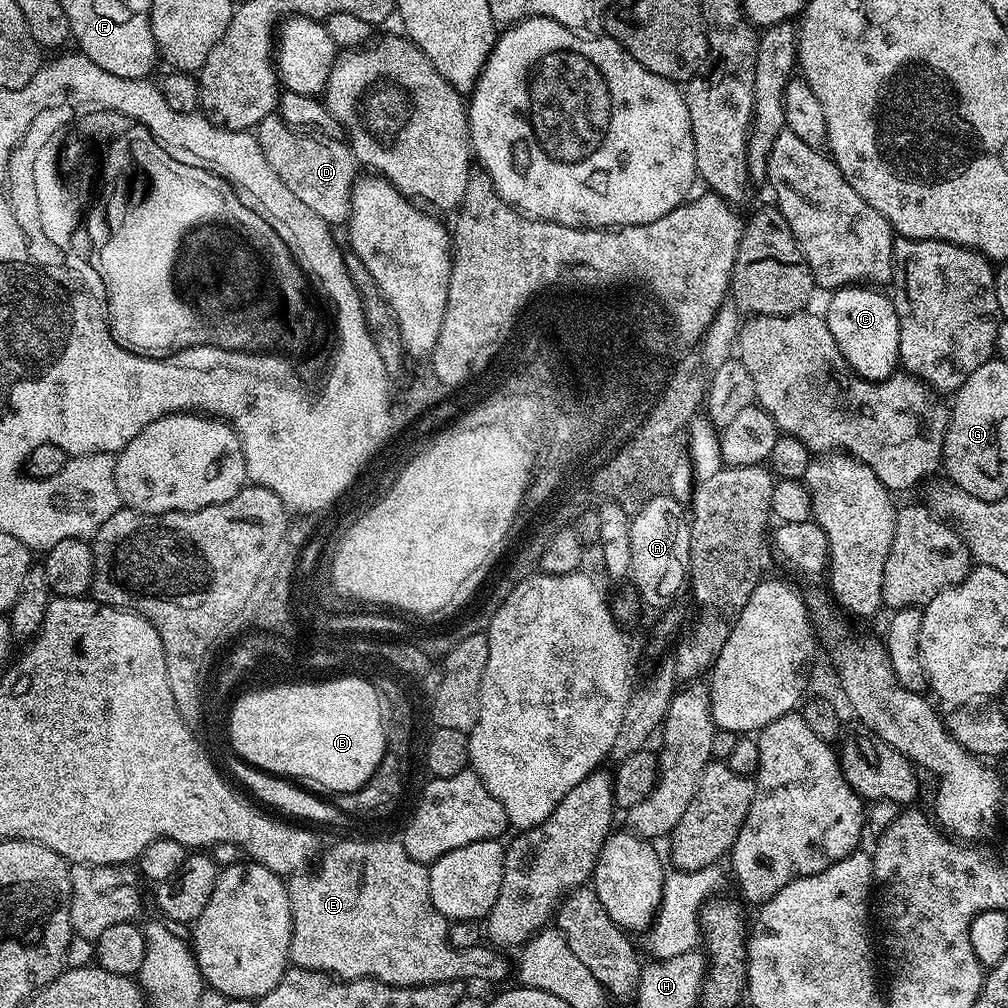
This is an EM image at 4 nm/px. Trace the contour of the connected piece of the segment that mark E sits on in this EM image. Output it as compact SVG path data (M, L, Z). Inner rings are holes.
M340 840L324 857L319 857L320 865L316 872L304 872L293 875L287 881L288 897L290 898L290 914L292 915L292 941L288 955L291 963L298 968L311 972L322 972L337 980L377 980L395 988L417 988L438 982L454 982L462 980L504 980L508 976L507 955L493 950L488 946L475 948L456 948L448 941L448 926L450 921L432 904L428 896L428 868L420 864L410 854L406 854L403 843L396 840Z

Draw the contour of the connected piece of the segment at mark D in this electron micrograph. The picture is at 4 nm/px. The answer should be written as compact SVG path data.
M278 114L262 118L262 122L254 129L254 135L266 162L270 162L270 170L274 170L274 174L278 174L282 182L286 182L290 194L294 194L298 202L310 206L310 210L314 210L314 214L318 214L318 218L322 218L329 226L343 225L347 221L352 183L357 178L358 165L355 156L352 155L352 149L343 139L323 134L316 137L311 131L293 128Z

